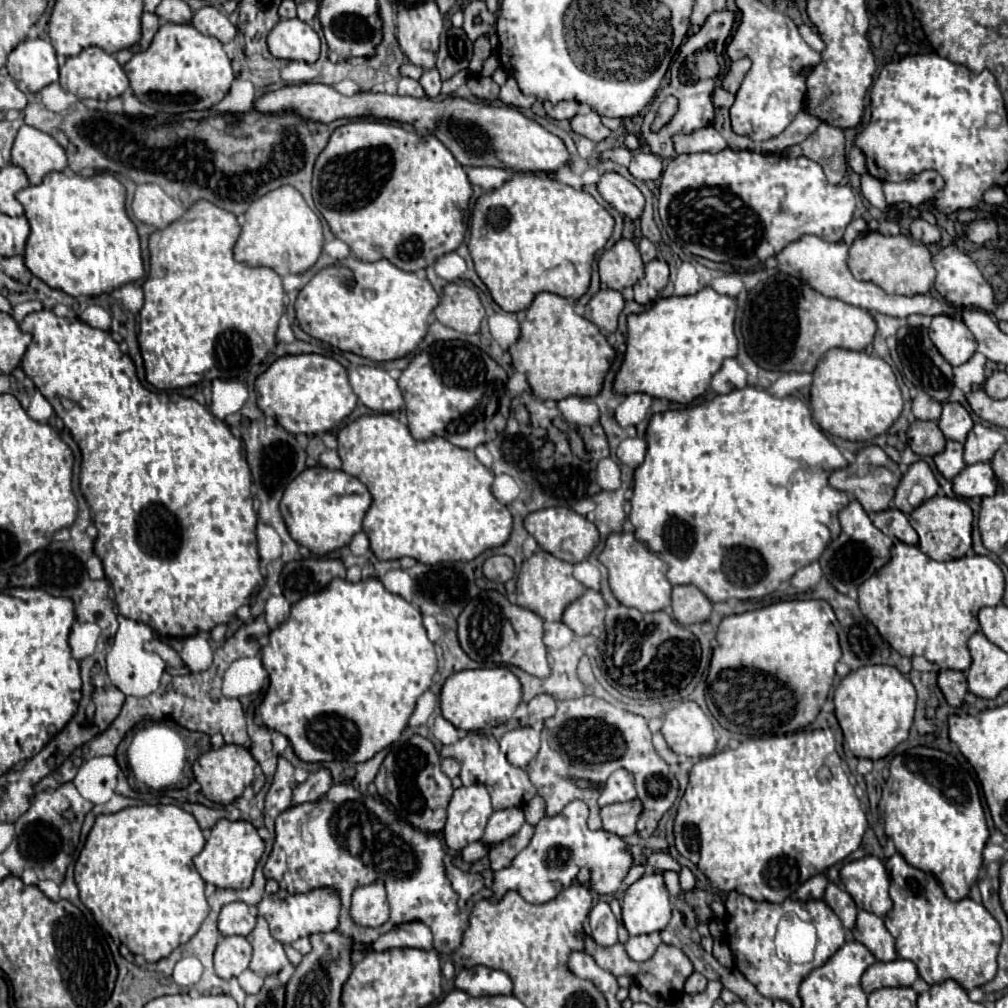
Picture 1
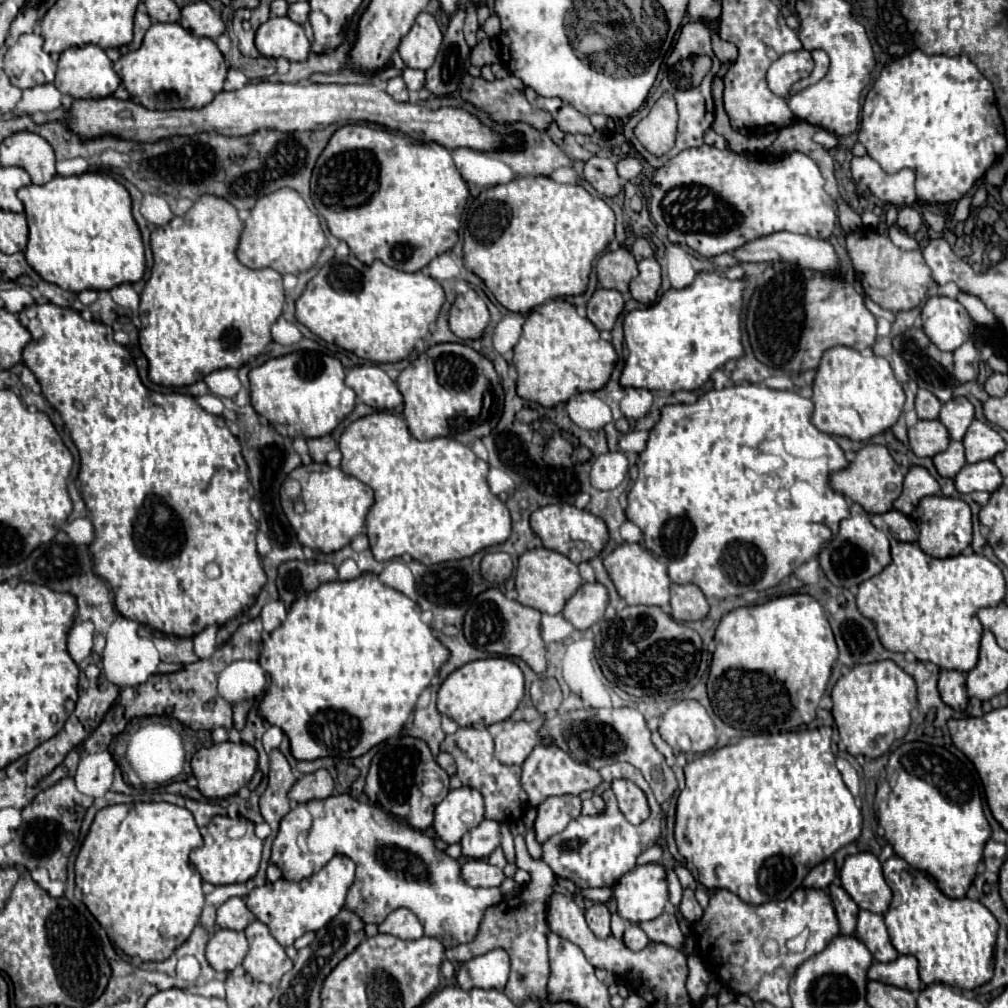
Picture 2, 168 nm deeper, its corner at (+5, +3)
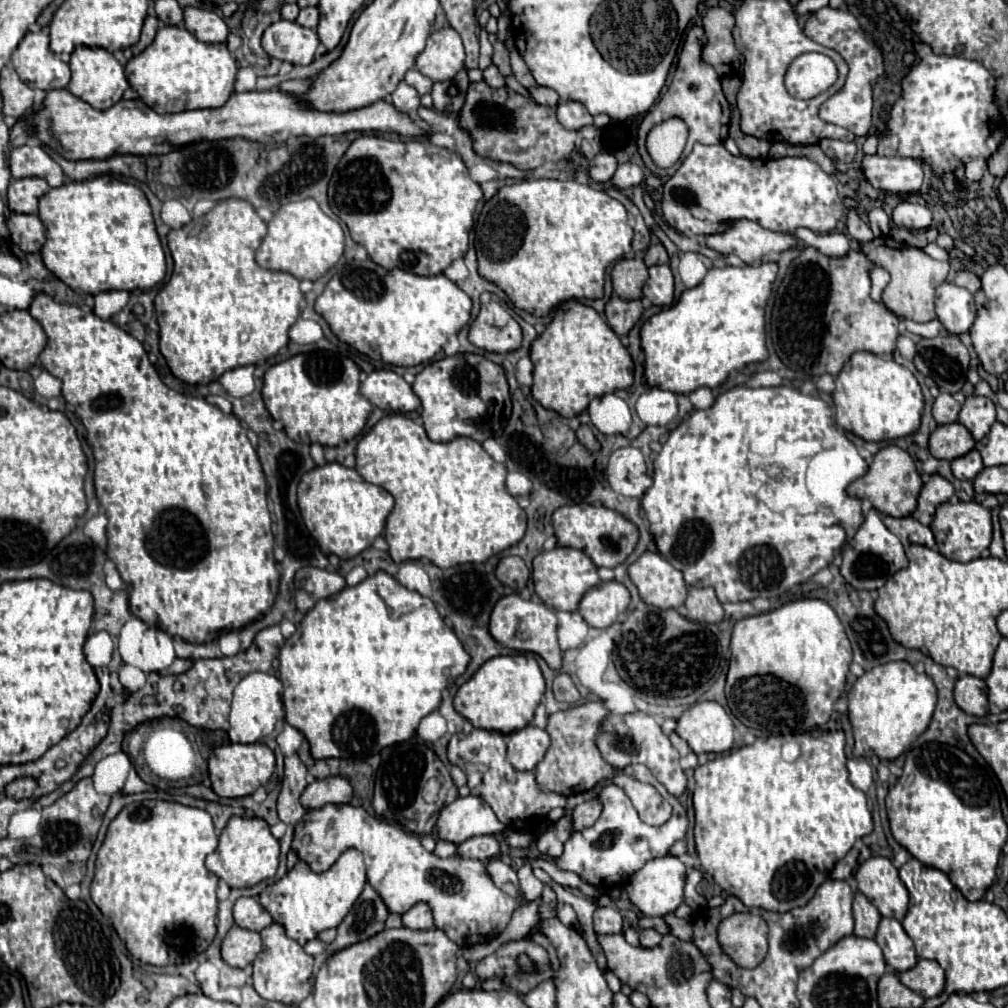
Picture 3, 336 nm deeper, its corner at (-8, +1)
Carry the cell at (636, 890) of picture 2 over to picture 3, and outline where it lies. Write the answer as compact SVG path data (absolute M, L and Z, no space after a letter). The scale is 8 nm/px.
M664 855L650 859L638 873L634 873L634 877L630 877L630 883L626 885L626 893L642 915L664 917L666 913L676 911L676 907L684 901L684 883L686 883L684 863L674 855Z

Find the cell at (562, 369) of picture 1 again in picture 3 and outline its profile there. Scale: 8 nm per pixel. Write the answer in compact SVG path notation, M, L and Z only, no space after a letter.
M566 301L558 307L552 323L532 343L530 359L534 363L532 397L562 417L576 417L594 397L634 383L634 361L628 349L592 307L578 301Z

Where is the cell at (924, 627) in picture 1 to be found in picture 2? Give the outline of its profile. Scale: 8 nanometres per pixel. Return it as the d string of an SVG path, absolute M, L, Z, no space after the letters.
M891 543L891 565L887 565L875 577L863 581L857 593L859 611L871 619L877 627L879 639L889 651L911 651L919 661L931 661L943 669L955 669L967 673L977 663L979 641L983 627L977 619L977 611L981 607L995 607L1005 597L1005 579L1001 569L991 563L987 557L971 553L971 555L955 555L947 559L927 557L917 543Z

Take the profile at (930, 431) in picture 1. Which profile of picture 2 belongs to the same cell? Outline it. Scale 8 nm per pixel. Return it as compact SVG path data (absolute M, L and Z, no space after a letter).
M917 421L909 429L909 445L917 457L933 457L949 445L949 433L945 425L935 421Z

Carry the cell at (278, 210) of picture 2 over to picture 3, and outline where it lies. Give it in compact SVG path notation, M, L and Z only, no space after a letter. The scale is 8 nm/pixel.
M314 199L286 203L268 223L268 233L256 251L256 261L264 269L284 271L296 279L316 281L328 273L330 267L344 253L344 231L338 221L330 219Z

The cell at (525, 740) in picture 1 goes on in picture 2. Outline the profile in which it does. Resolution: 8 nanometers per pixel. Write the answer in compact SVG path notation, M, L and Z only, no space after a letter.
M527 721L507 723L495 735L497 759L501 759L501 763L505 765L523 765L523 761L529 757L535 745L537 745L537 735L531 723Z

